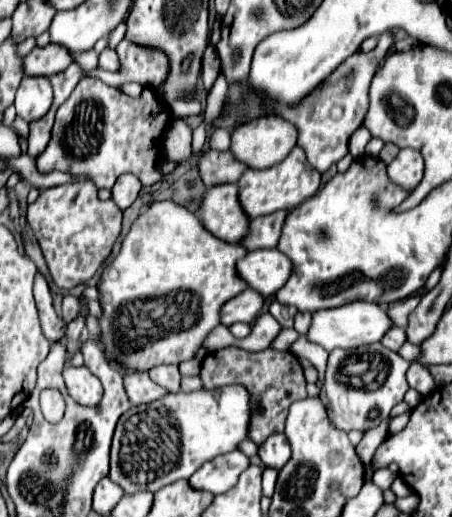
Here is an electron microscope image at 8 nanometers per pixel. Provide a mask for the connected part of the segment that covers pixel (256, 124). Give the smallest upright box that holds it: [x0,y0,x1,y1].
[231,115,297,169]

